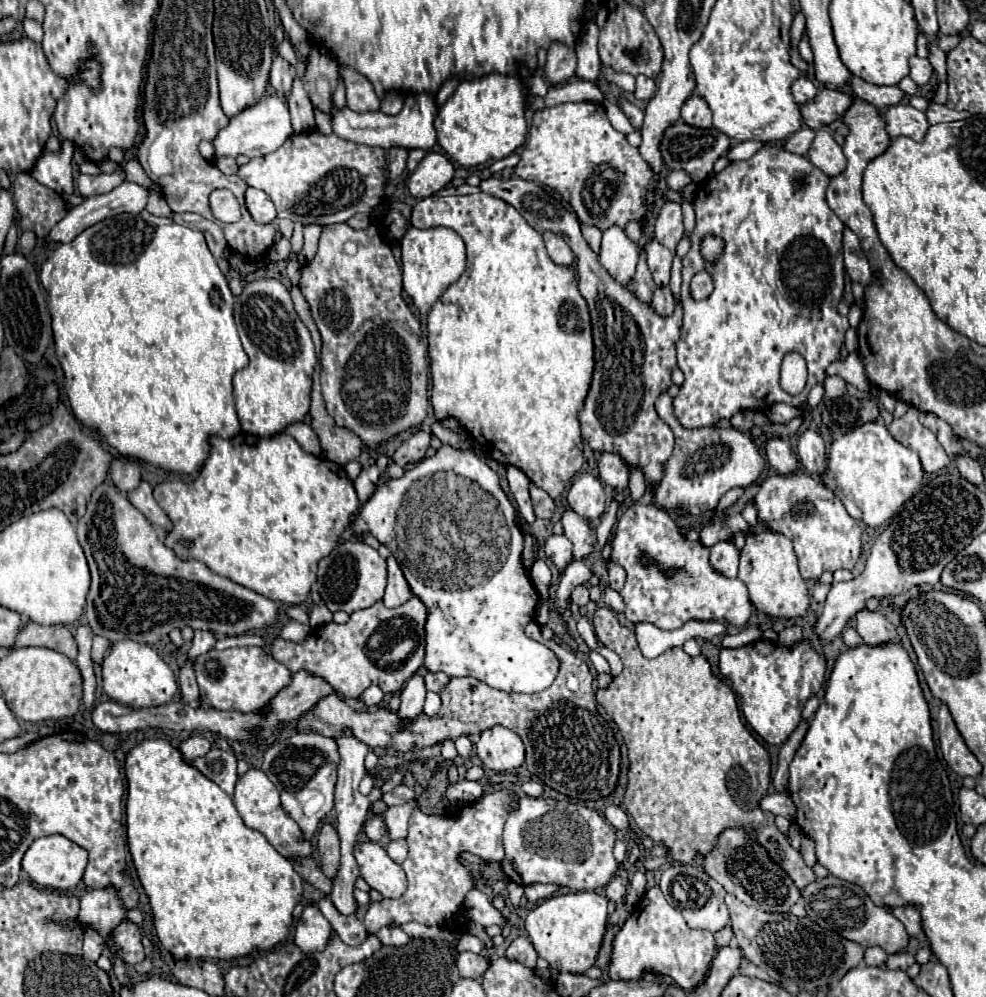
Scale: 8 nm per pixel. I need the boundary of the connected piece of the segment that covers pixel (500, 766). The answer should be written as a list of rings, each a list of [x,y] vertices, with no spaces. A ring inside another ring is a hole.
[[[504,726],[484,730],[476,744],[484,768],[494,772],[514,772],[524,762],[524,744],[520,736]]]

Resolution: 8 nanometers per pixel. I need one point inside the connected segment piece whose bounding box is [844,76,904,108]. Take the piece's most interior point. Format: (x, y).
(880, 96)

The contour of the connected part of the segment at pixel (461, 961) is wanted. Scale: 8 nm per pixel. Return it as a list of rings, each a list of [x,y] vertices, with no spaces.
[[[462,952],[458,954],[456,960],[456,968],[460,972],[460,976],[464,978],[480,978],[484,974],[484,970],[488,968],[488,960],[470,952]]]

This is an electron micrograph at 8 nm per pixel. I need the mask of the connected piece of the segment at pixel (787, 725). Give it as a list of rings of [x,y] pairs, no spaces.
[[[756,640],[742,648],[722,648],[720,674],[730,680],[732,690],[740,696],[740,708],[748,724],[768,744],[782,744],[802,720],[806,700],[824,684],[826,658],[804,640],[792,648],[772,640]]]

